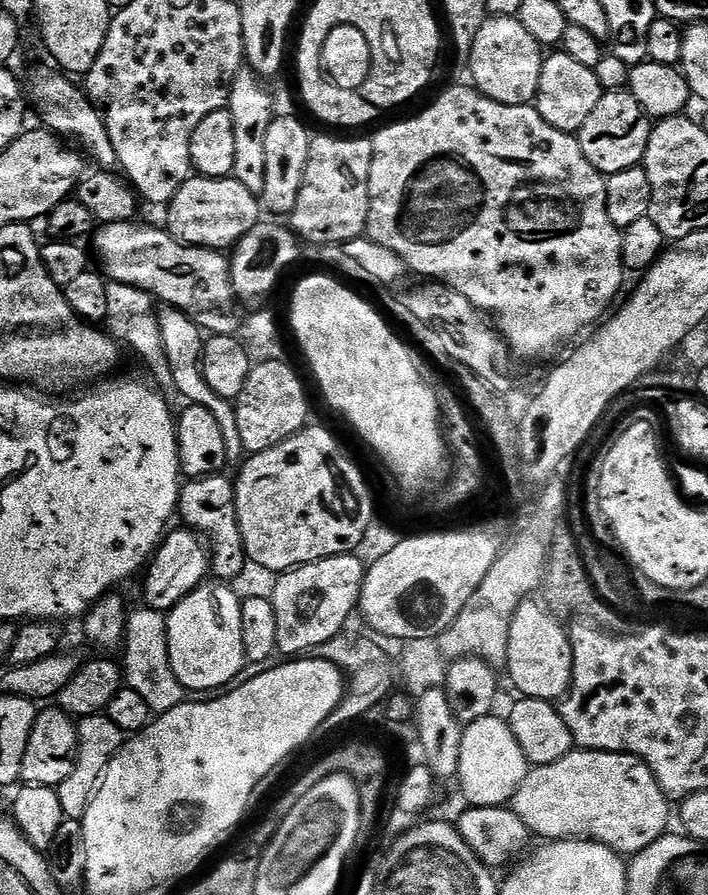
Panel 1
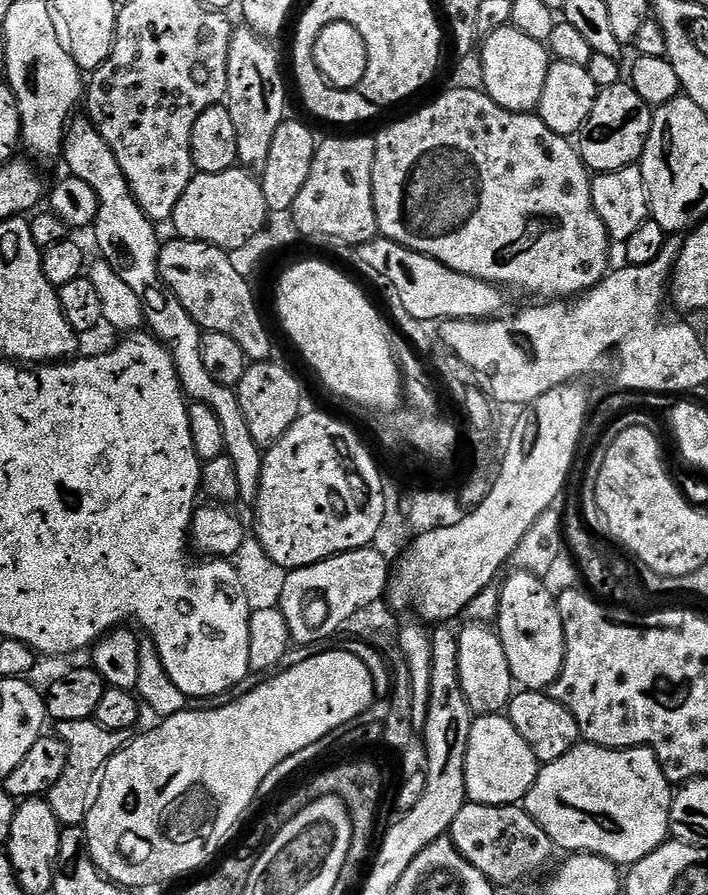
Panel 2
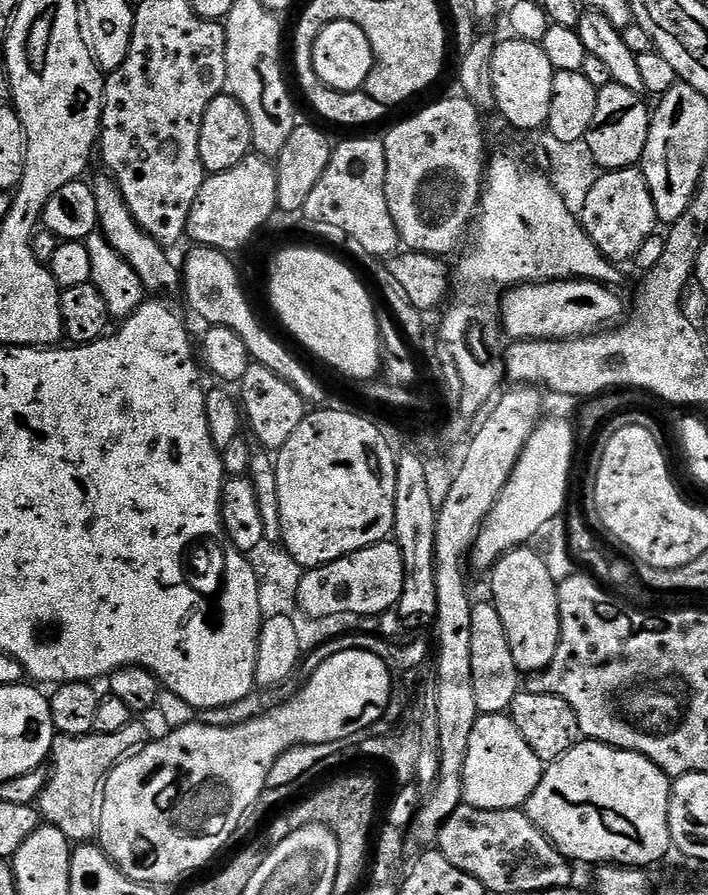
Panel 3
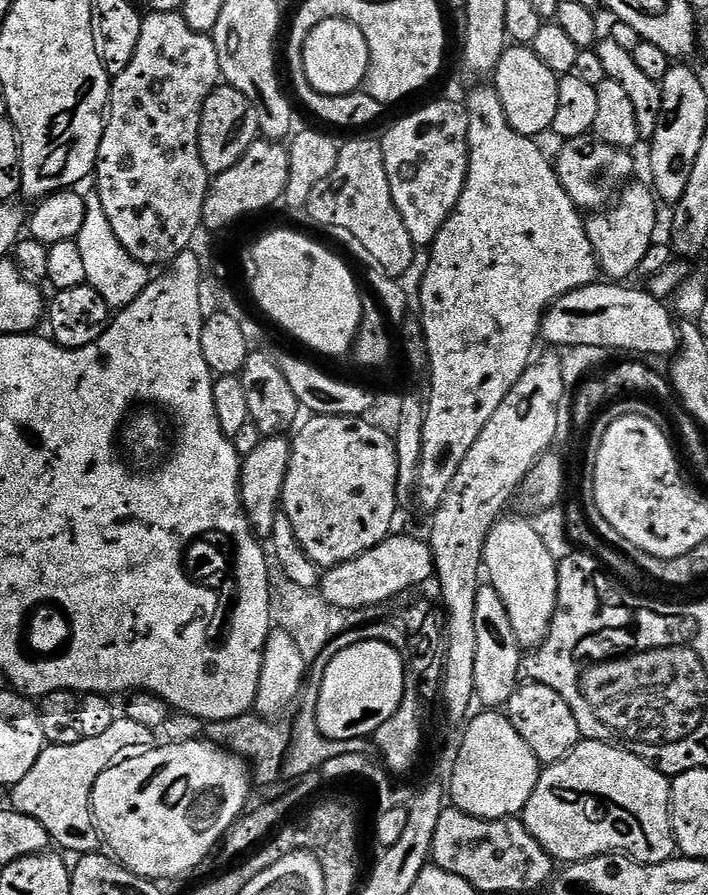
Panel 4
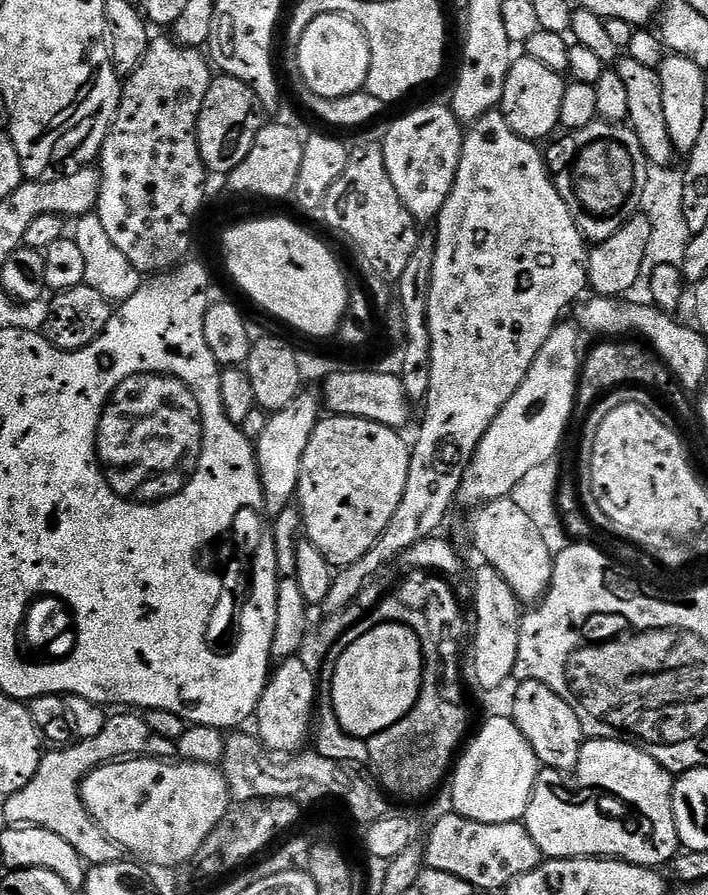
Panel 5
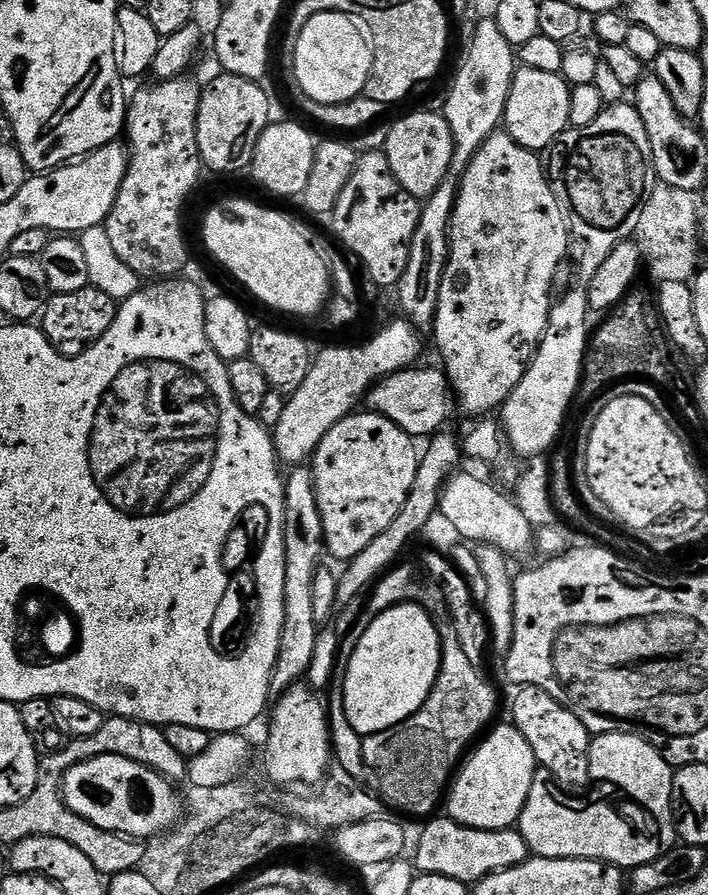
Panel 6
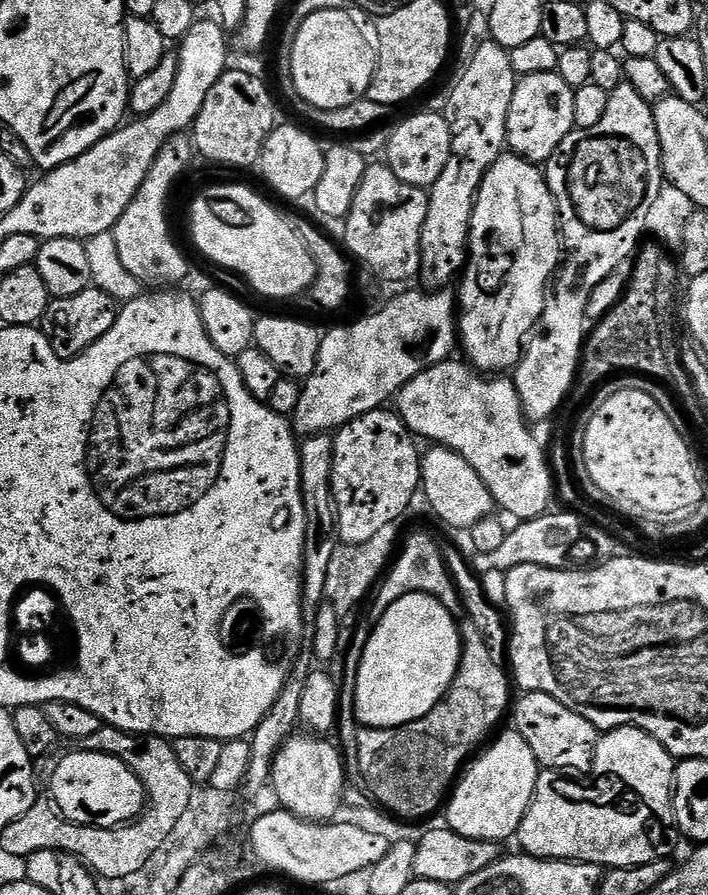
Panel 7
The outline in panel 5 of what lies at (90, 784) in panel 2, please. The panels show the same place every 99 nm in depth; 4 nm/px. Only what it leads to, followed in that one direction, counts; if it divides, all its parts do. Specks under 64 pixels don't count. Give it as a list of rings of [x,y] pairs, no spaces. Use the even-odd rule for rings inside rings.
[[[120,710],[109,715],[106,726],[102,726],[94,738],[76,740],[67,746],[56,746],[45,751],[40,757],[38,770],[34,770],[34,778],[22,786],[14,794],[3,797],[4,824],[23,826],[33,824],[35,828],[51,830],[59,834],[65,842],[70,842],[74,850],[78,850],[85,865],[114,864],[121,859],[122,852],[117,845],[88,815],[84,799],[80,797],[80,786],[95,768],[103,764],[119,762],[125,758],[151,758],[168,760],[177,755],[177,741],[162,738],[162,734],[154,734],[150,726],[146,726],[143,715],[132,710]]]

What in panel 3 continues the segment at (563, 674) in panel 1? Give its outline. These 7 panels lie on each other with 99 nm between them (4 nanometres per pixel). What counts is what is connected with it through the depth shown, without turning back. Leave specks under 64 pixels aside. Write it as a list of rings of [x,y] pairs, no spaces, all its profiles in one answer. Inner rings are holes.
[[[532,546],[513,548],[504,553],[491,569],[491,603],[496,605],[498,618],[506,626],[506,642],[514,654],[514,666],[520,674],[543,672],[554,658],[560,641],[560,611],[558,610],[557,577],[552,577],[548,564]]]

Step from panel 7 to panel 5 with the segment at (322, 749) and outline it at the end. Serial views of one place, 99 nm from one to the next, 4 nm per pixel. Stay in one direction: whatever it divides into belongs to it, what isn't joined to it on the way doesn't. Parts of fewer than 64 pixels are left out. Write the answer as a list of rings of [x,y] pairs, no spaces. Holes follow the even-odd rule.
[[[303,658],[279,661],[271,669],[268,685],[254,717],[255,735],[264,748],[272,754],[296,754],[301,751],[304,739],[309,739],[317,707],[317,673],[308,669]],[[300,748],[300,749],[299,749]]]

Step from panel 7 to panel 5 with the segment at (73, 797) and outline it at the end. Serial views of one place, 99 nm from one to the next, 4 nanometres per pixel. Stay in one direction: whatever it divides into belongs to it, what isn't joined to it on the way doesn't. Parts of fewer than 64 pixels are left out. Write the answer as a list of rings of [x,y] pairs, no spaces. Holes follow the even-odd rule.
[[[125,758],[119,762],[95,768],[80,786],[80,797],[88,808],[88,815],[96,821],[125,853],[133,852],[137,861],[153,864],[161,870],[176,870],[193,860],[206,838],[228,813],[230,797],[227,780],[215,764],[199,764],[151,758]]]

